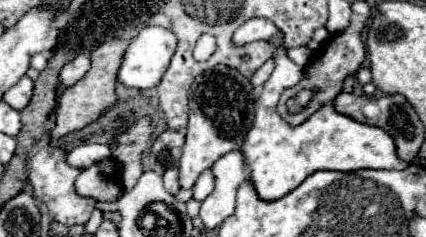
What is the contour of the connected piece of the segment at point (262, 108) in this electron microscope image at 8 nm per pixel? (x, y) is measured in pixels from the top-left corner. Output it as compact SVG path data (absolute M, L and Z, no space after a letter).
M249 19L245 21L235 33L233 33L233 41L235 43L243 43L245 39L271 39L271 43L275 43L275 69L271 73L271 77L265 81L261 97L257 99L257 115L255 115L255 123L251 127L251 131L247 133L247 137L243 139L239 151L243 155L245 165L249 167L249 181L253 183L257 197L263 201L275 201L285 197L289 191L293 191L295 187L299 187L311 173L321 171L321 169L331 169L331 171L357 171L357 169L405 169L407 163L403 163L397 155L395 155L395 143L393 139L387 135L387 131L383 131L381 127L373 127L373 125L365 125L359 123L343 113L335 111L333 103L321 105L309 119L305 119L301 125L289 125L285 119L279 117L277 113L277 103L279 103L279 95L283 93L283 89L287 87L295 87L301 79L303 79L303 67L295 65L287 55L285 49L279 47L279 31L275 31L275 25L267 19Z

